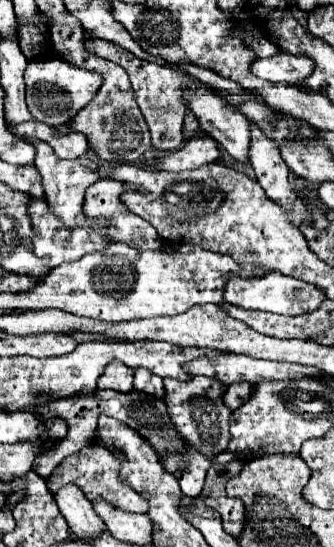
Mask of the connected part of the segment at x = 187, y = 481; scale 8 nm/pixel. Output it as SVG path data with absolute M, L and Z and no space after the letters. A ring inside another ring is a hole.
M98 389L98 393L86 393L82 397L66 397L62 401L50 401L50 405L42 405L42 409L26 409L30 413L34 413L40 419L48 419L48 417L62 417L68 423L68 435L64 441L58 443L58 449L54 449L54 453L46 453L46 457L38 457L38 461L34 461L34 471L42 477L48 479L54 471L54 467L68 457L70 453L76 453L78 449L92 445L92 437L94 437L94 419L98 419L100 415L108 415L114 417L118 421L122 421L128 427L134 427L154 449L158 449L162 467L172 473L174 477L178 477L182 493L186 497L198 497L204 485L204 477L206 471L212 463L230 463L232 459L236 459L234 453L222 453L220 457L216 457L214 461L206 459L202 453L194 451L194 449L186 449L184 441L178 437L176 429L170 423L170 415L166 411L166 403L154 397L148 397L146 393L140 391L132 391L132 393L116 393L110 389ZM78 437L90 437L90 439L78 439Z

